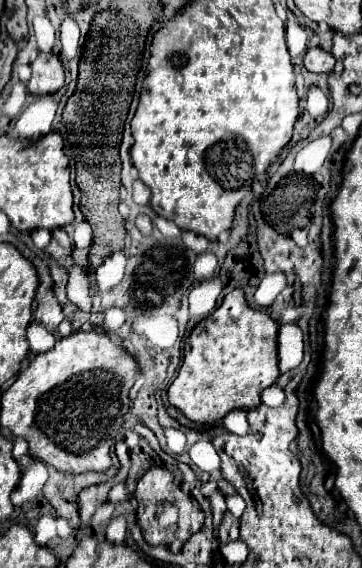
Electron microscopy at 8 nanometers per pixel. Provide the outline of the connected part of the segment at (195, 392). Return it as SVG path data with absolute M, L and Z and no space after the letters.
M243 290L229 292L223 304L191 330L183 364L167 390L169 404L195 424L213 424L231 410L259 406L261 392L279 378L277 330L277 322L267 312L249 308Z

